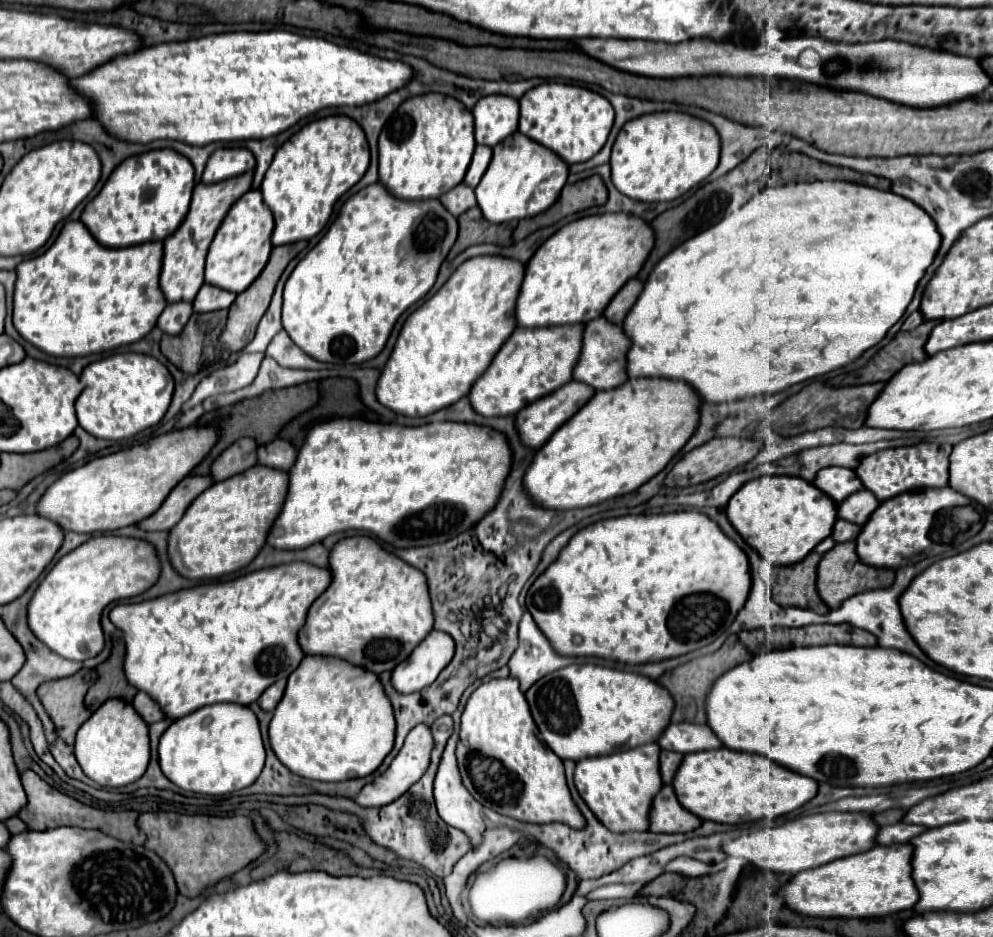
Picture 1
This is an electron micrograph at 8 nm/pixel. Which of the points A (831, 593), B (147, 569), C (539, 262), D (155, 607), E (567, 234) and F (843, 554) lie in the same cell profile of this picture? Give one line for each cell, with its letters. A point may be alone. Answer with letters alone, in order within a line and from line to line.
A F
B
C E
D

